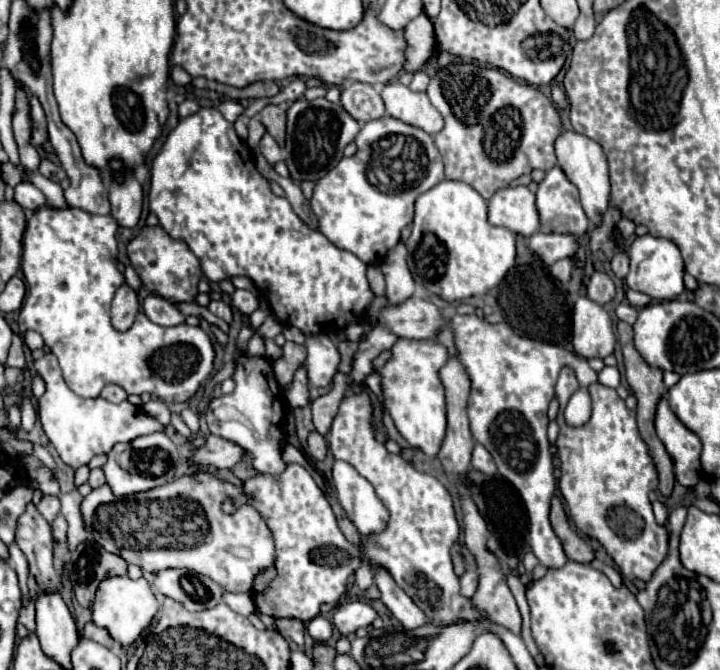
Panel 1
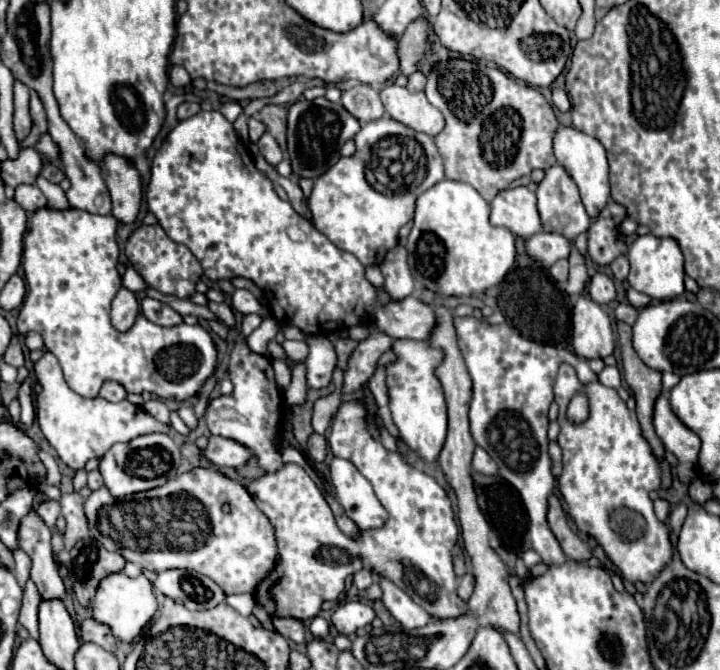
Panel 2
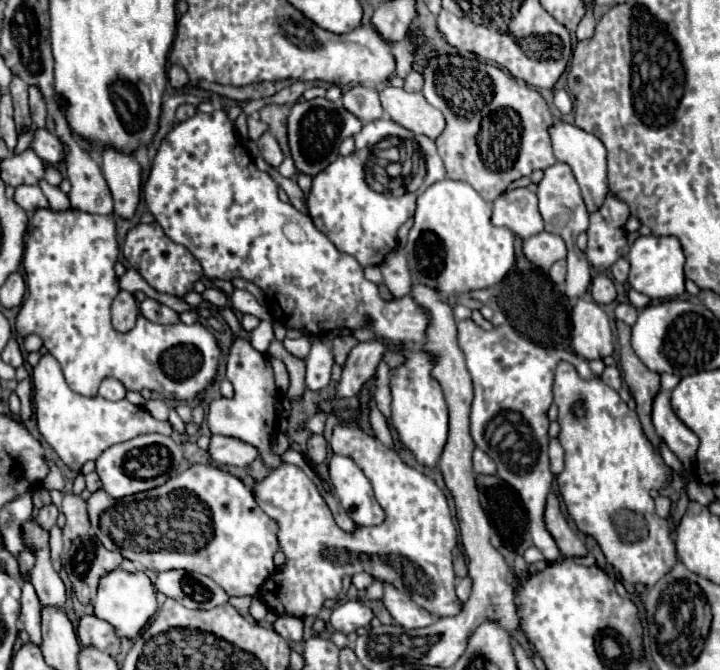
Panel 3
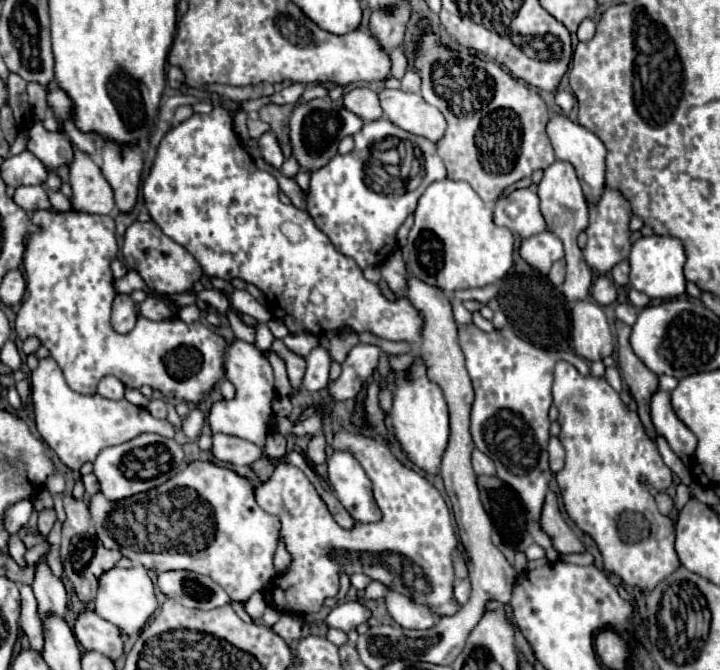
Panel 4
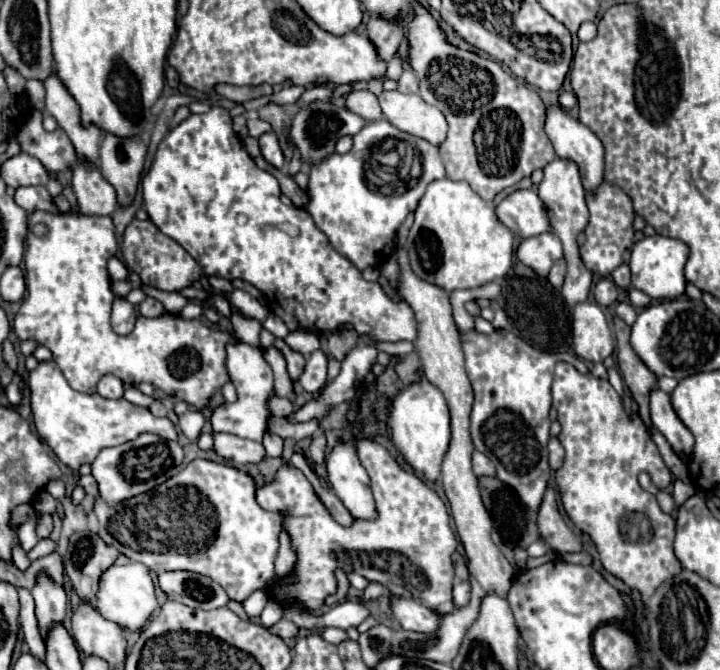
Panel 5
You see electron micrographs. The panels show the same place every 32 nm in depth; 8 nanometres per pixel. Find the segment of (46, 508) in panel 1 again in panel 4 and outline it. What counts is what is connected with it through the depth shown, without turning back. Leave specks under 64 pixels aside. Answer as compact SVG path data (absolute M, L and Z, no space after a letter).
M54 510L40 512L40 516L38 516L38 532L40 532L42 536L48 536L50 530L52 530L54 520L56 520L56 512L54 512Z

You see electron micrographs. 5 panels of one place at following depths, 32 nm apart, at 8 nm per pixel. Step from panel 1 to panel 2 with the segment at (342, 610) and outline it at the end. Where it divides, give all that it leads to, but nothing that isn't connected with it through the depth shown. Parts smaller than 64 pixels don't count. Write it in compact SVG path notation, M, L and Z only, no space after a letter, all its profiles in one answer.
M344 602L334 610L332 616L332 626L340 634L350 634L356 632L358 628L366 628L374 620L374 610L368 604L362 602Z

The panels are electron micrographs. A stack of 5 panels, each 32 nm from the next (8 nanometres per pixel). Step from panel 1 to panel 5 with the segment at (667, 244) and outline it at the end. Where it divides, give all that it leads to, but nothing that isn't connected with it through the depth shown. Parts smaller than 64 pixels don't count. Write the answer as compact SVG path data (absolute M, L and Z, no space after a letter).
M648 236L634 244L632 258L630 258L630 270L632 270L632 286L646 292L650 298L678 298L684 294L686 278L684 278L684 266L688 262L688 246L676 238L668 236Z

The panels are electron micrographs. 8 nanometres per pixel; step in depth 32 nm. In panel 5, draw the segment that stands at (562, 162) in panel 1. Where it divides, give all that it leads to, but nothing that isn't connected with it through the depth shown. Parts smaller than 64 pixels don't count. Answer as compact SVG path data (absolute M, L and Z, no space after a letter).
M550 104L546 108L546 124L544 130L556 150L556 154L560 158L568 158L574 160L580 166L580 176L582 176L582 184L586 190L594 190L602 180L604 180L604 148L600 138L588 128L584 126L580 120L572 118L562 106L558 104Z

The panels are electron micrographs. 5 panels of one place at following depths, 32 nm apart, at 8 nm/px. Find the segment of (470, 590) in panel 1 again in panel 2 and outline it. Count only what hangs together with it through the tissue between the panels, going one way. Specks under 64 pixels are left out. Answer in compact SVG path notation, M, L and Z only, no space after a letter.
M472 574L462 576L462 578L458 580L458 596L460 596L462 600L468 600L470 594L472 594L472 590L474 590L474 578L472 578Z

